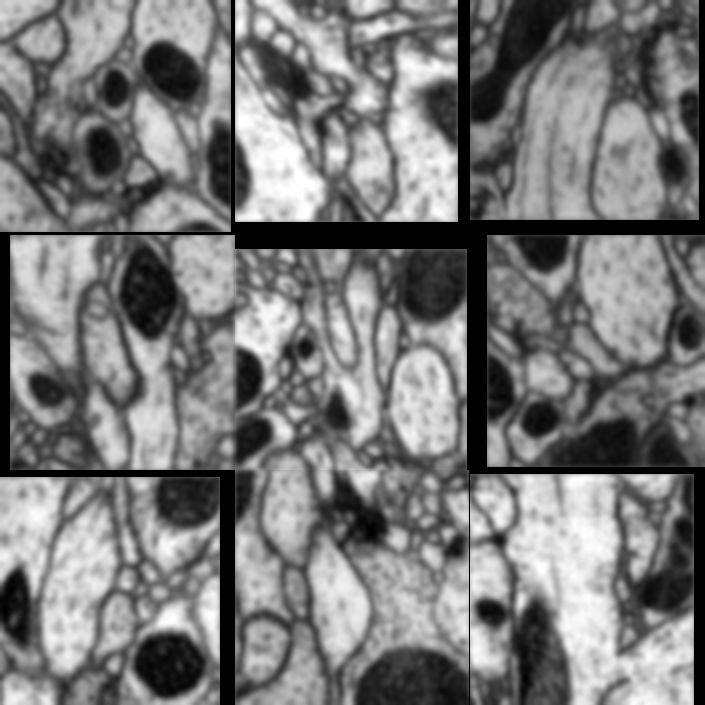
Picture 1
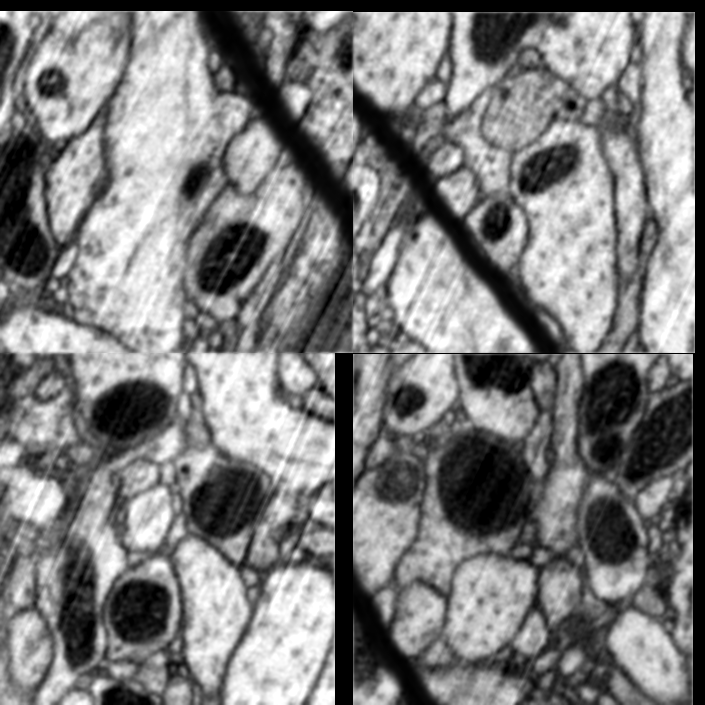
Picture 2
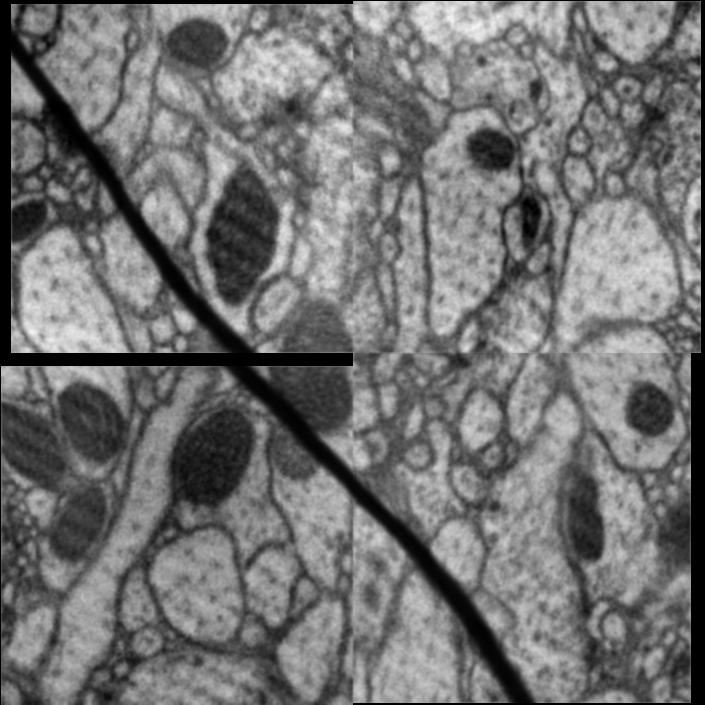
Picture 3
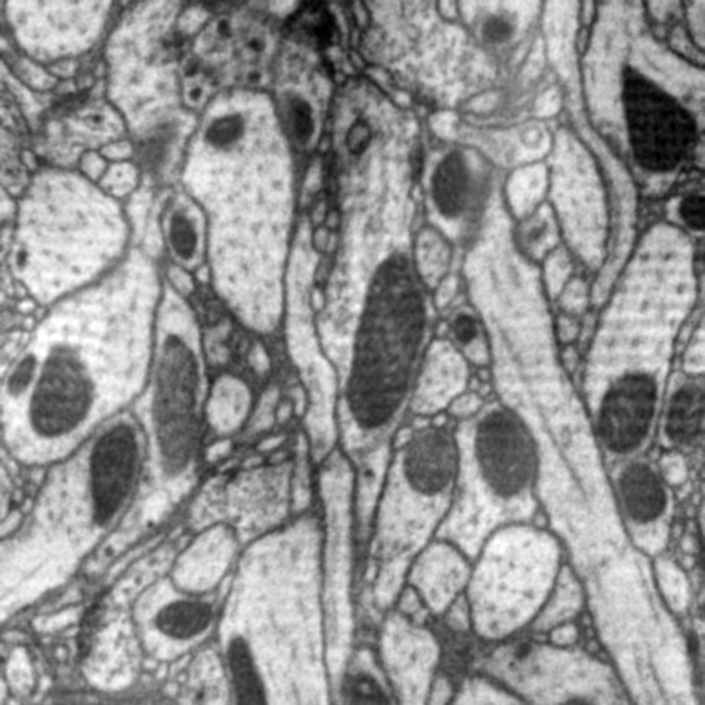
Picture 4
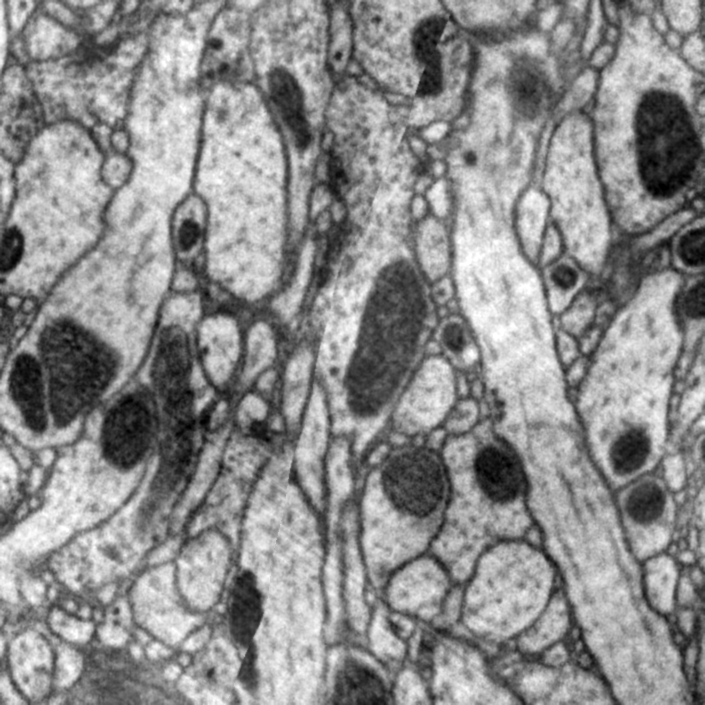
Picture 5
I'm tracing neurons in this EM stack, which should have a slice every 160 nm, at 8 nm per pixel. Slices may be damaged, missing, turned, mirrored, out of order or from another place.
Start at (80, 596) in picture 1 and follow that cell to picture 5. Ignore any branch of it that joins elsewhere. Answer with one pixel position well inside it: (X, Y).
(578, 207)

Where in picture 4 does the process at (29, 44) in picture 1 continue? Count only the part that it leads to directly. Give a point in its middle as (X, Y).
(663, 2)

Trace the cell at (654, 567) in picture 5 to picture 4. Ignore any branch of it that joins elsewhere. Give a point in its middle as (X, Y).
(671, 581)

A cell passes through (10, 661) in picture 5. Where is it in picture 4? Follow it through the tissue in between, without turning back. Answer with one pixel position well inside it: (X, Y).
(17, 670)

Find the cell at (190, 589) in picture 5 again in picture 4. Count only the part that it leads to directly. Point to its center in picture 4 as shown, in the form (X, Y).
(198, 570)

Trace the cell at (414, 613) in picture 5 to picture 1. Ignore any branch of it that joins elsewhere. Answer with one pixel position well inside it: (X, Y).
(267, 645)

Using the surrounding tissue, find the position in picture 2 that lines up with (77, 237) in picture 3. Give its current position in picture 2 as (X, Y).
(269, 589)

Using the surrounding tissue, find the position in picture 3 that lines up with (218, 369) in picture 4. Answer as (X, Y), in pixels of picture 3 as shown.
(489, 362)

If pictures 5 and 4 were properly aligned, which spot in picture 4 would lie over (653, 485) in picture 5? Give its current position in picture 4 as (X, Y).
(653, 466)

